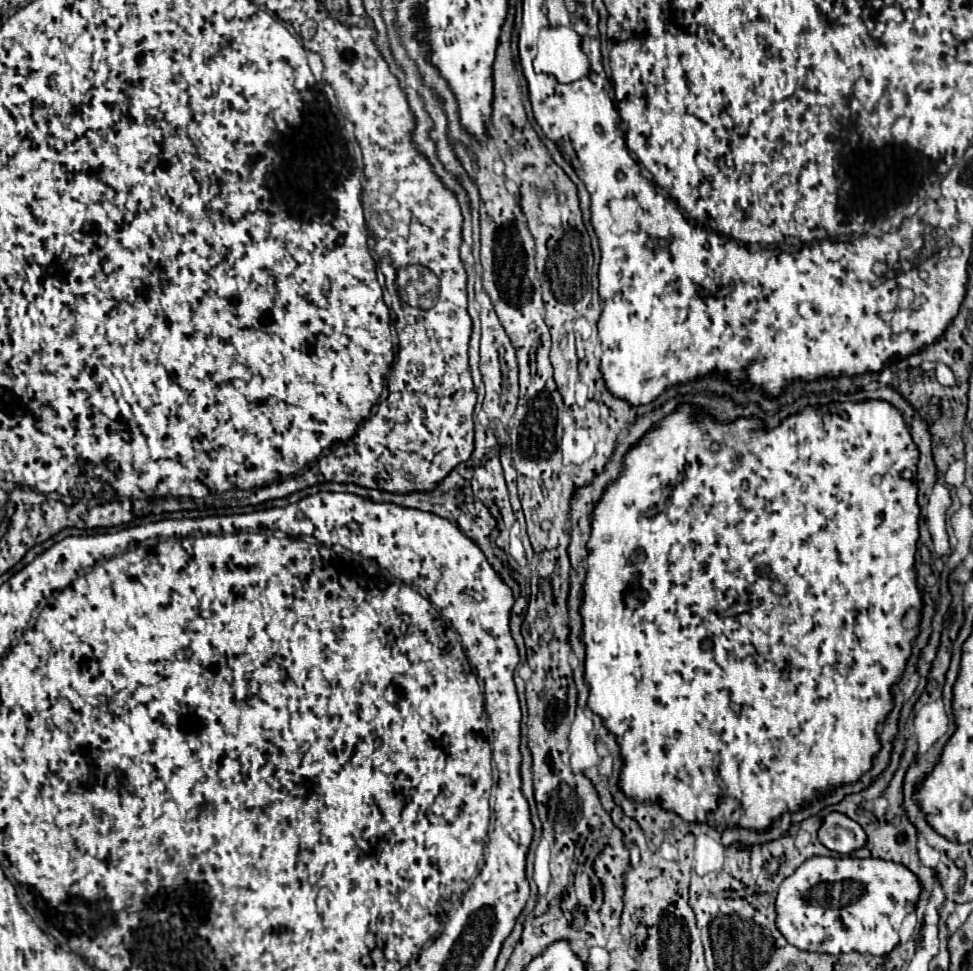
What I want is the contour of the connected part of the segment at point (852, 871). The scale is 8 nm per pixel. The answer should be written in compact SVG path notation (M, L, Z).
M810 857L790 877L786 877L776 895L776 923L784 939L812 953L870 953L886 955L898 945L898 929L902 919L914 911L920 895L918 877L904 865L884 859L854 859L854 857Z

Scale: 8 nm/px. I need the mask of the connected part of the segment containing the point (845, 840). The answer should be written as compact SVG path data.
M832 811L830 815L824 817L822 827L818 829L818 839L824 847L828 847L830 851L848 855L860 847L864 847L866 843L866 833L864 829L852 821L850 817Z

